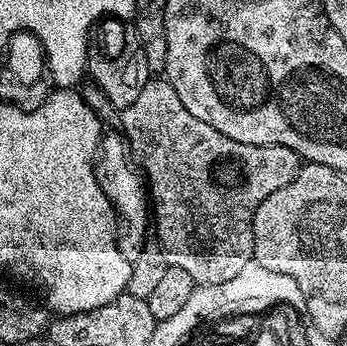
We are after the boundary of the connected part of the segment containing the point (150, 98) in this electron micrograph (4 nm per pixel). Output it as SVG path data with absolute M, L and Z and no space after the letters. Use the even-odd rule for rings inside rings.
M165 79L147 81L144 91L140 91L140 95L136 95L136 103L132 103L128 108L121 110L120 114L122 119L121 132L125 136L126 144L131 154L136 158L137 164L144 170L144 176L148 182L148 197L153 202L152 229L153 232L154 229L158 232L156 240L166 253L166 264L175 265L176 267L181 267L183 271L188 271L188 275L192 275L195 286L228 283L228 279L234 278L235 275L240 275L240 271L244 271L246 264L254 260L254 212L256 207L260 207L260 203L264 203L264 199L268 199L268 195L272 195L272 191L280 191L280 187L288 187L287 181L282 179L282 167L280 167L282 159L272 155L274 145L236 143L236 139L228 139L228 135L220 135L220 131L216 131L216 127L208 127L208 123L200 123L200 119L196 119L196 115L189 113L180 103L180 95L176 95L176 91L172 91L170 82ZM240 151L242 151L242 157L248 161L248 185L242 185L242 187L238 187L234 191L214 187L212 181L216 181L216 175L218 177L224 175L224 167L226 167L226 161L230 159L230 155L238 155Z

